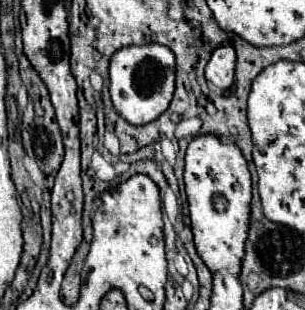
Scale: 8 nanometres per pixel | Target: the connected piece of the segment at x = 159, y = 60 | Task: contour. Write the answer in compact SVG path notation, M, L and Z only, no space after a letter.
M159 43L129 45L113 53L109 63L109 93L117 113L133 123L145 125L167 111L175 91L175 55Z

